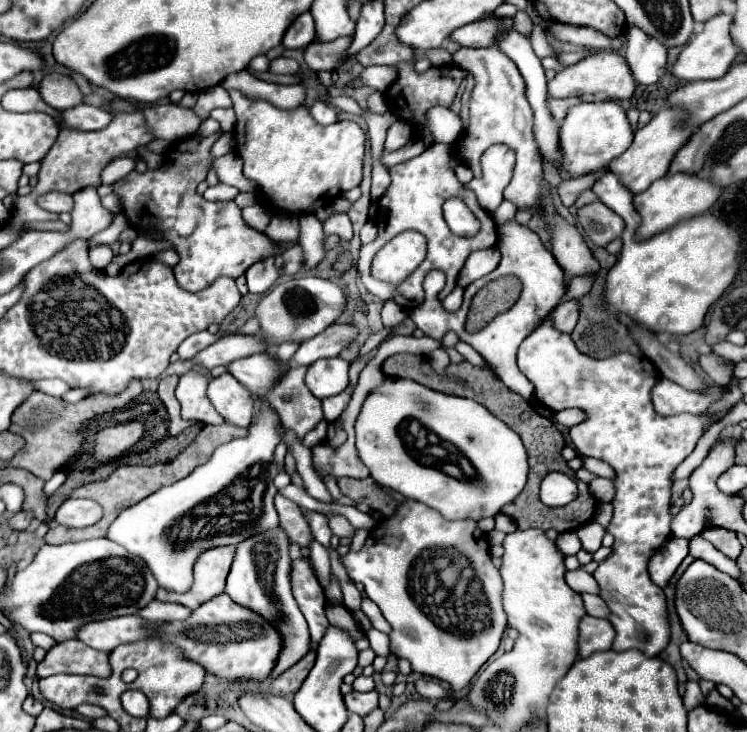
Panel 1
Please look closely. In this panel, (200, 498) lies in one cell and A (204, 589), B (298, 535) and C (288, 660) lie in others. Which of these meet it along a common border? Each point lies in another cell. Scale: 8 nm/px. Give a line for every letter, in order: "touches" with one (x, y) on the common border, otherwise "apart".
A: touches (193, 570)
B: touches (276, 509)
C: touches (258, 534)

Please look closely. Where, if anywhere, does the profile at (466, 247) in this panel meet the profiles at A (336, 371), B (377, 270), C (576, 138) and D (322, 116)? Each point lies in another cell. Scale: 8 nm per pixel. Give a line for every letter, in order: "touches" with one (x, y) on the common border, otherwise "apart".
A: apart
B: touches (387, 242)
C: apart
D: apart

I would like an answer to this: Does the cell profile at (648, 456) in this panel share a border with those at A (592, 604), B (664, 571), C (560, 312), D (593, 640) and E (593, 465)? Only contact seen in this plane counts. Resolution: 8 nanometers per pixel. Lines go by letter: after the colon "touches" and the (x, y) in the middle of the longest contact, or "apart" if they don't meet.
A: touches (605, 603)
B: touches (648, 563)
C: touches (556, 327)
D: touches (614, 631)
E: touches (603, 461)

